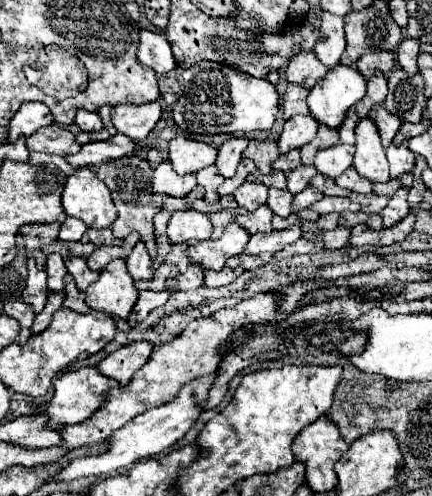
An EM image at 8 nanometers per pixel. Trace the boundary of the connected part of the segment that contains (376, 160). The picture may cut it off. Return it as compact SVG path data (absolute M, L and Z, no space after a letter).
M361 119L355 129L355 135L357 135L357 143L355 143L357 151L353 161L355 171L373 183L375 181L387 183L389 163L379 139L379 131L375 131L375 123L371 123L371 119Z

